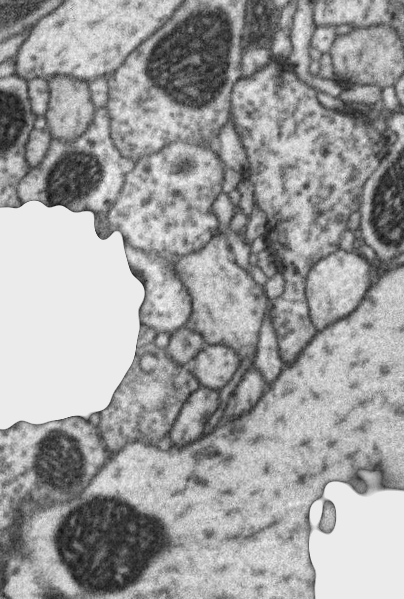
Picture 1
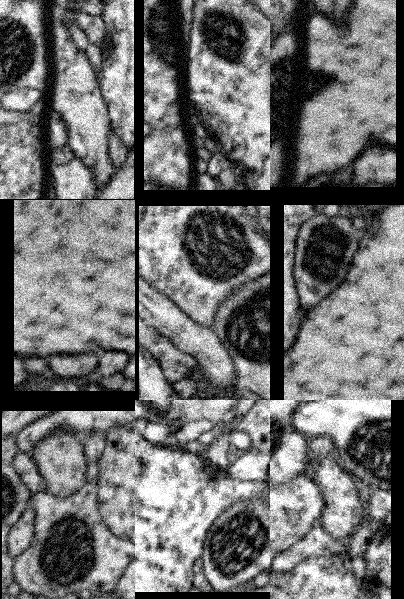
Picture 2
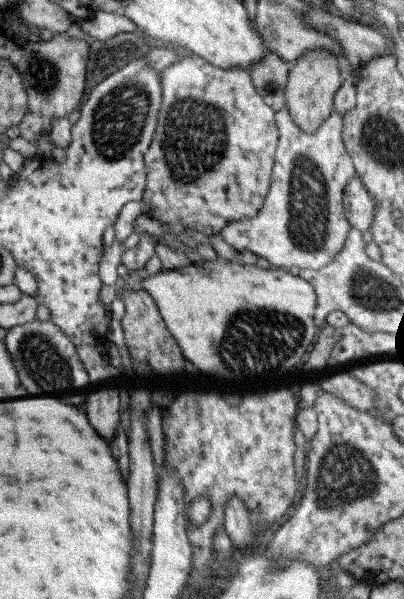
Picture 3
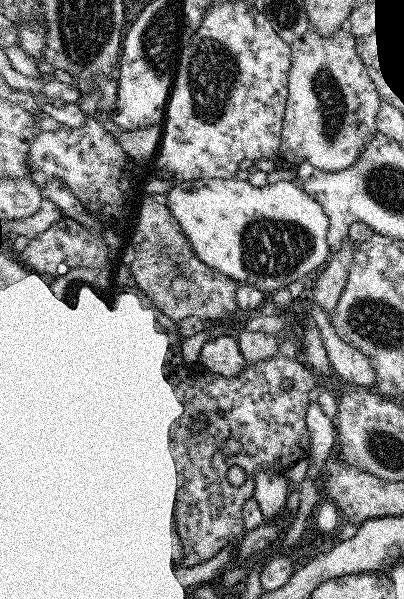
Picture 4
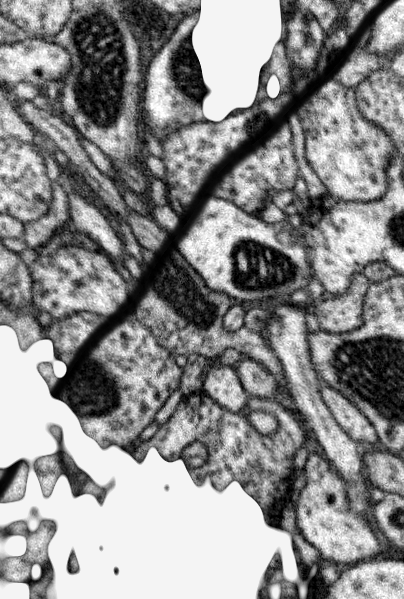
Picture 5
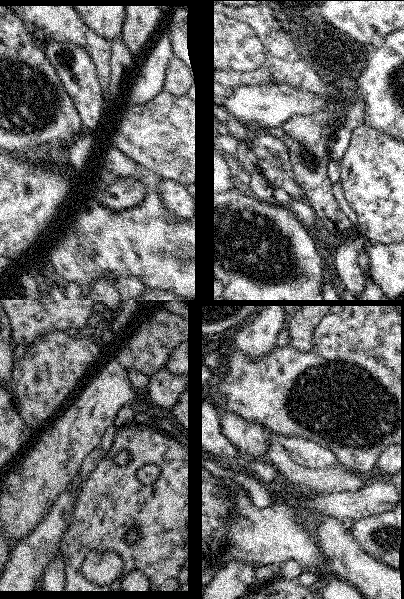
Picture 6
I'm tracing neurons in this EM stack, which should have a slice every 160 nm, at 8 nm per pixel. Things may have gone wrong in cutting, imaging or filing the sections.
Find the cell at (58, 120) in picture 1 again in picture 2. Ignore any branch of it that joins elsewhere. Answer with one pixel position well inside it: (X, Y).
(62, 460)

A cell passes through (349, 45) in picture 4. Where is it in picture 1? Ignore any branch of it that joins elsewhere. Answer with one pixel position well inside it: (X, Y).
(87, 177)

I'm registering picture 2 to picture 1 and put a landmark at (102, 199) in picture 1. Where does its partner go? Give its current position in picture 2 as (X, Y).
(100, 576)

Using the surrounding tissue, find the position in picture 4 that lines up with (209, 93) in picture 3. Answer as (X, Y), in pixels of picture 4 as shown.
(225, 19)

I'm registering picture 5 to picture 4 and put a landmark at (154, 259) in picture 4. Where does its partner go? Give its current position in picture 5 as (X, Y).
(160, 287)

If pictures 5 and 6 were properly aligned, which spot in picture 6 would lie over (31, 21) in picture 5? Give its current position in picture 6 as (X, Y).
(226, 60)

